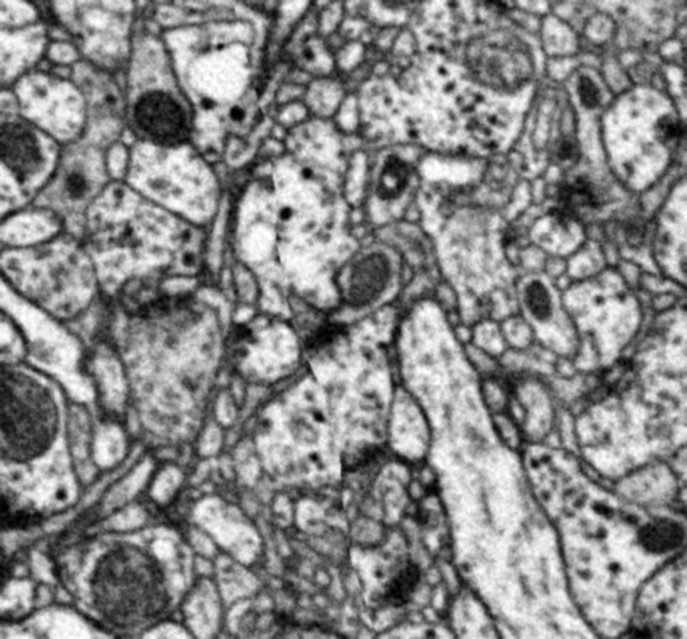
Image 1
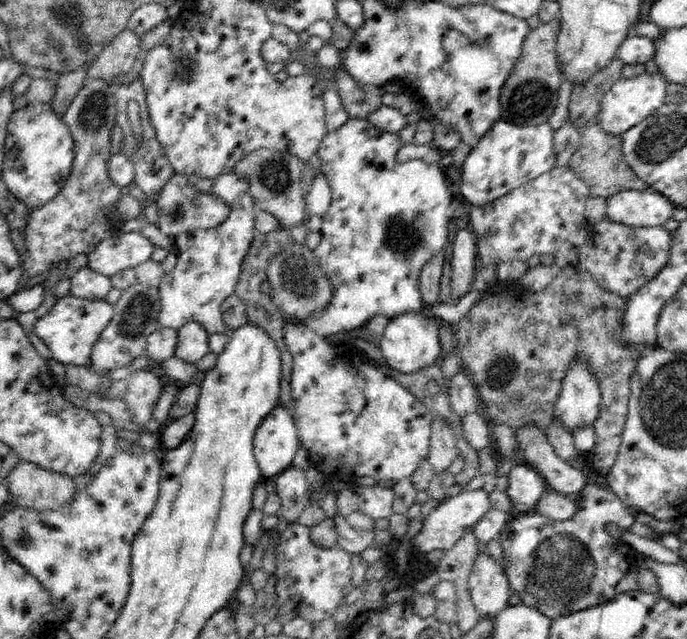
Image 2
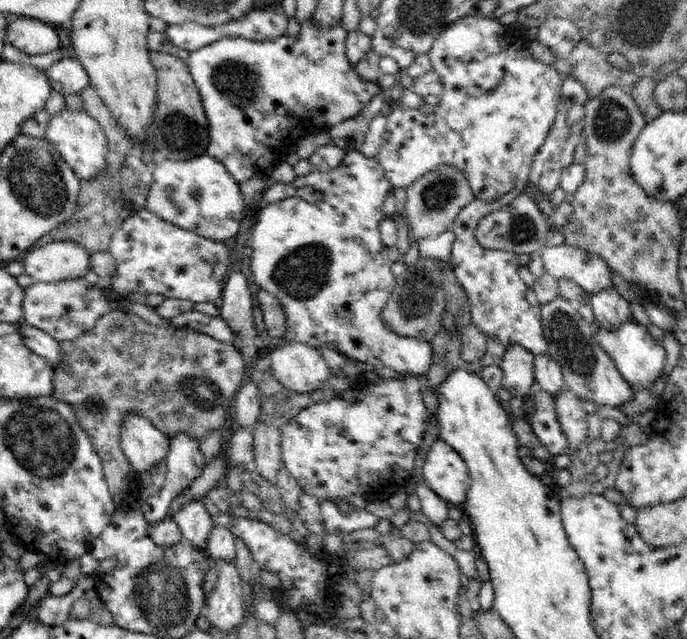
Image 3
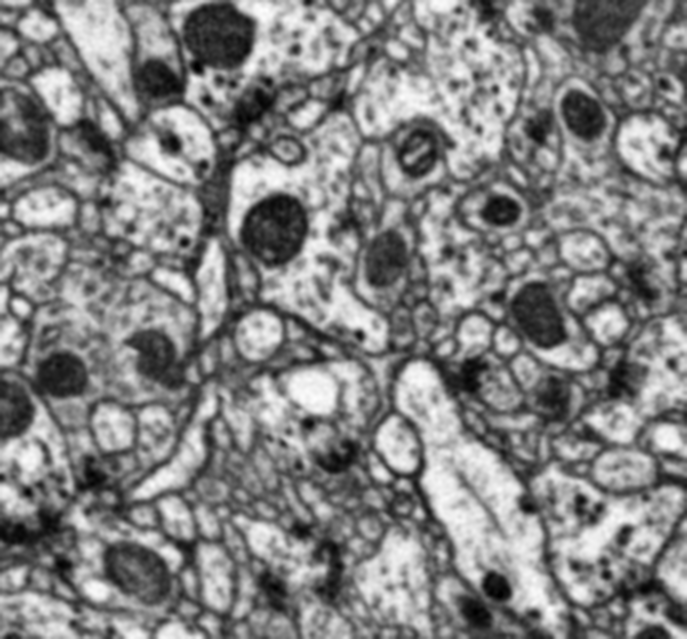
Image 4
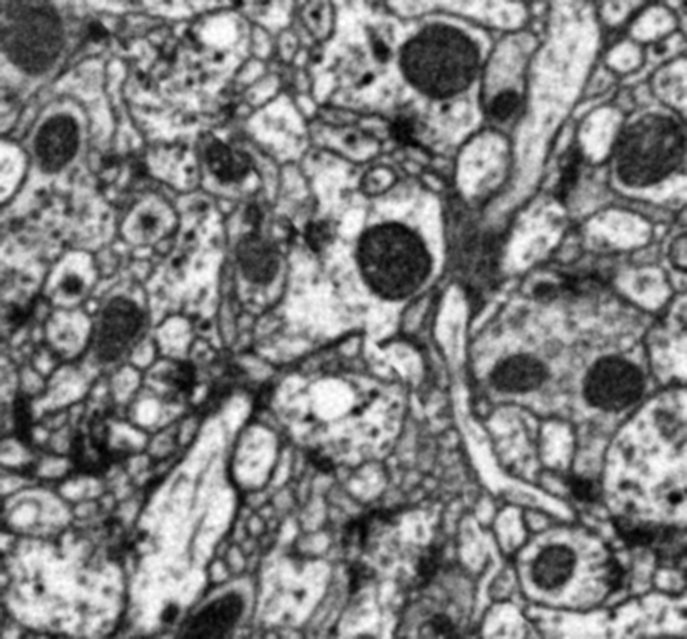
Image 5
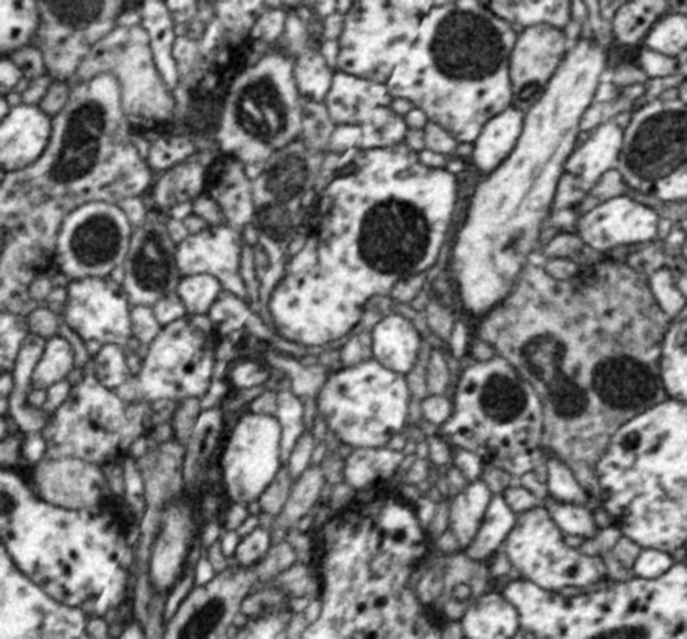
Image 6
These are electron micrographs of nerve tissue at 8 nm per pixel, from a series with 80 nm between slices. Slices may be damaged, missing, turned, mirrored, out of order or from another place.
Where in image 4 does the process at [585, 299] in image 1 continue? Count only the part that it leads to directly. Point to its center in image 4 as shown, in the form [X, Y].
[606, 321]

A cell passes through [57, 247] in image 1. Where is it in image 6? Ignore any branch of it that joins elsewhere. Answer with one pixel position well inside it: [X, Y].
[667, 297]

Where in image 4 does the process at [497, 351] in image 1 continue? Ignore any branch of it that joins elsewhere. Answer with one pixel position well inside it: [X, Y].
[476, 333]

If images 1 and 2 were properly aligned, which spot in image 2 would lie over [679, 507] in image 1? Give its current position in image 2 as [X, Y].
[7, 511]

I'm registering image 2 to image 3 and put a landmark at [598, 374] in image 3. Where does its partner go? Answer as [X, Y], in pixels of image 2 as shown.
[109, 348]

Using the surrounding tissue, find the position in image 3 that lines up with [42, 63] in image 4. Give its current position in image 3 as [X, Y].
[67, 116]

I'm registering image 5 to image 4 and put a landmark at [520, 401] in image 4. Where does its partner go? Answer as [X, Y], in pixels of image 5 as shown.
[131, 423]

